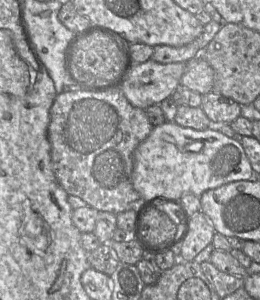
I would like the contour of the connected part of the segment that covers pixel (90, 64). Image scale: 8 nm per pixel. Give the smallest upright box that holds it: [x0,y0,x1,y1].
[68,29,126,89]

